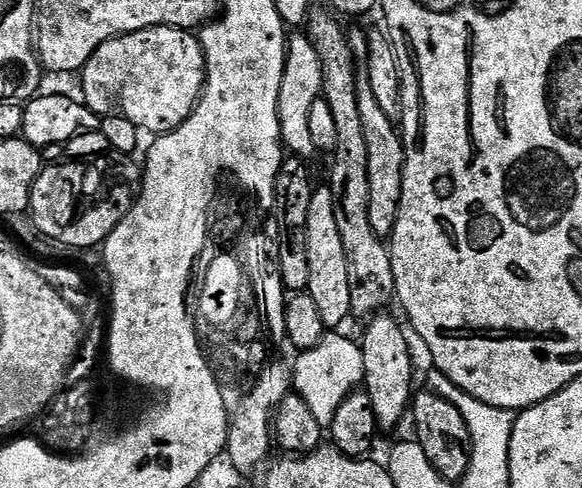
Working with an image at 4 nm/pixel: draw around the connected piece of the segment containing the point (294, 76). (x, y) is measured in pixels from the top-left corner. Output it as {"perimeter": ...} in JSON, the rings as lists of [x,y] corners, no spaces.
{"perimeter":[[[294,32],[286,43],[286,63],[284,76],[280,80],[280,96],[278,97],[278,119],[282,133],[282,145],[291,155],[303,160],[310,160],[316,154],[312,144],[309,116],[312,104],[320,99],[322,92],[322,69],[316,50],[312,48],[305,33]]]}

